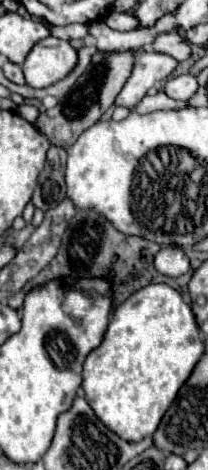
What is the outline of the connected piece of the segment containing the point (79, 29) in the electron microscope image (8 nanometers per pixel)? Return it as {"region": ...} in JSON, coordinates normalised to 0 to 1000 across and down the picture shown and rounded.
{"region":[[[332,51],[322,60],[255,60],[245,72],[264,77],[293,77],[303,85],[332,85],[332,81],[409,81],[428,68],[418,68],[418,51]]]}

